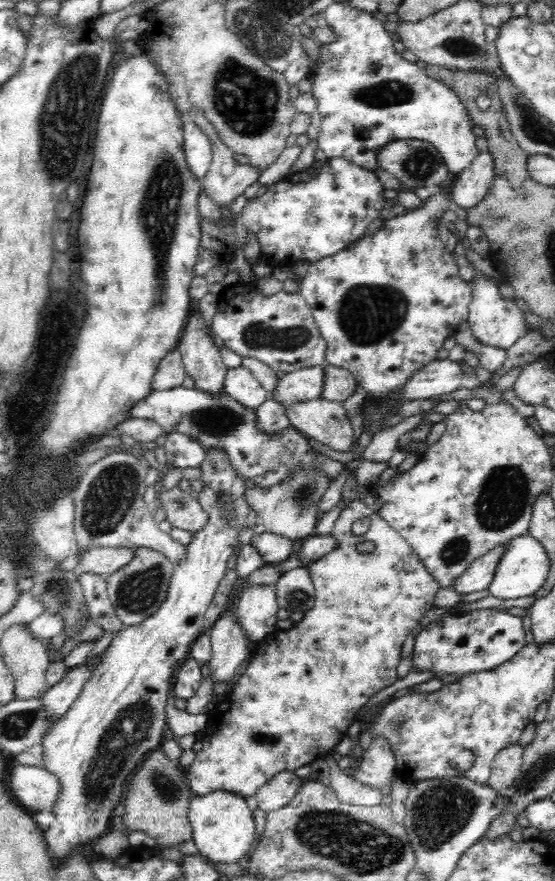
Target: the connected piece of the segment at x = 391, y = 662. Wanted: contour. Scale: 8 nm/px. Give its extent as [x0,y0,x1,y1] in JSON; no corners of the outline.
[185,499,442,802]

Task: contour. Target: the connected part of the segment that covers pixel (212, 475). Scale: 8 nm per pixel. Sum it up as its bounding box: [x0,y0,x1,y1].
[41,445,258,865]

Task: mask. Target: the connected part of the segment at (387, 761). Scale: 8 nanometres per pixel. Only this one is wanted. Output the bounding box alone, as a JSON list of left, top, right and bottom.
[353,737,398,789]

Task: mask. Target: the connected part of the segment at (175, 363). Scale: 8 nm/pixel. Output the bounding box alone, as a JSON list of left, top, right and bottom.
[150,348,188,391]

